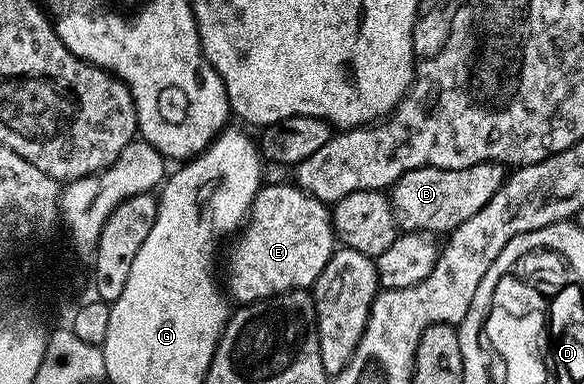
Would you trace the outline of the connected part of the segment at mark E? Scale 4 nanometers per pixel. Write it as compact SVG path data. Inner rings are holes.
M295 184L261 185L236 240L224 278L222 274L227 297L236 304L258 302L288 290L308 290L338 246L329 207Z

